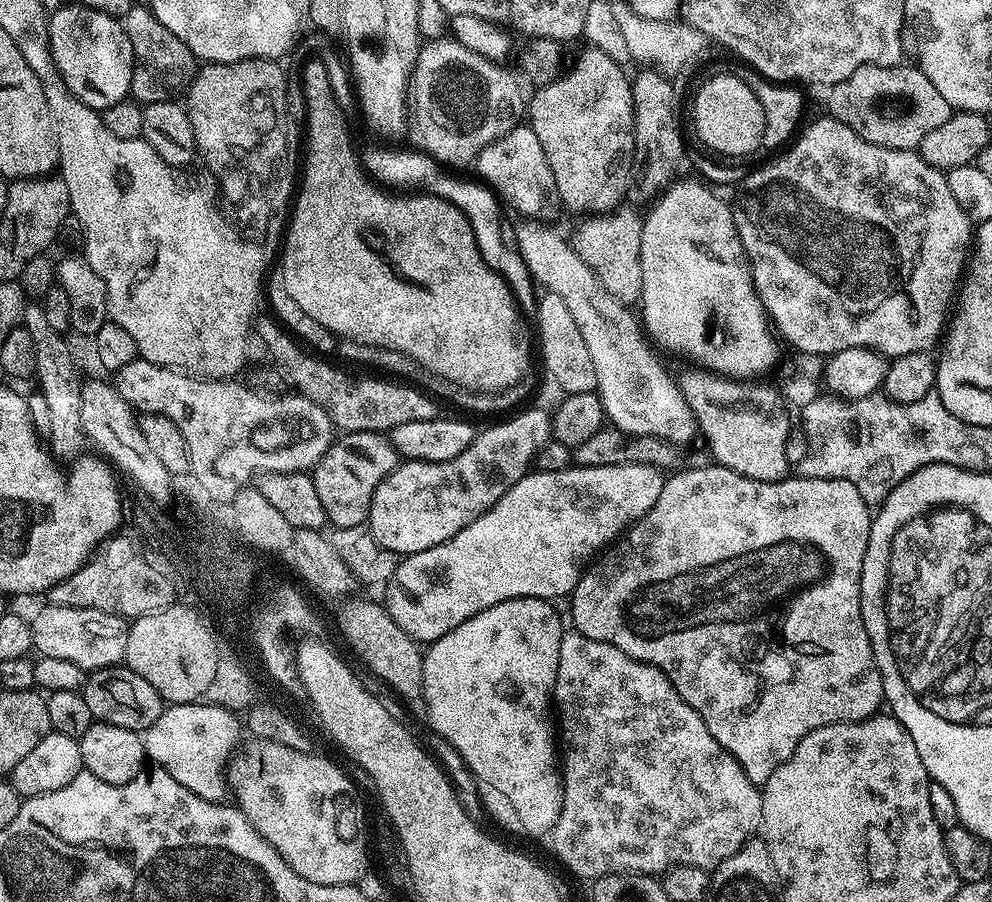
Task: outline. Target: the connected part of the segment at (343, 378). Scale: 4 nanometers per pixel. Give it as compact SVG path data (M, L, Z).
M261 315L255 321L254 332L262 338L262 342L266 342L266 350L268 351L268 360L277 370L284 375L285 381L289 385L292 384L299 395L304 396L310 402L317 404L328 417L332 419L333 425L341 433L349 432L378 432L381 434L391 433L392 429L398 426L406 426L406 422L426 422L427 420L437 419L438 407L437 401L429 396L427 391L420 392L408 382L397 382L392 378L380 378L384 380L359 380L356 376L347 376L340 368L335 368L332 364L327 364L327 359L317 358L315 355L309 354L271 315Z

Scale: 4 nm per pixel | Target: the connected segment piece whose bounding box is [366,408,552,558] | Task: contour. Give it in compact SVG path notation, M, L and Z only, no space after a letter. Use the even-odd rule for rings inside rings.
M540 408L524 411L517 411L511 418L501 419L504 420L501 424L496 424L485 432L477 431L470 446L466 446L466 450L462 450L458 458L450 458L446 462L409 460L396 467L378 486L378 490L374 490L374 498L370 502L366 527L371 530L373 538L386 550L403 558L415 552L430 550L454 538L458 530L470 526L470 522L491 510L498 498L502 498L502 494L510 490L510 486L528 475L537 452L548 443L552 435L552 421L547 411L544 413Z

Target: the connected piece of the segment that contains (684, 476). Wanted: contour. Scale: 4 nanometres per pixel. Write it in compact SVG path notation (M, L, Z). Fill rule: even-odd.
M708 462L705 468L688 468L685 472L676 472L673 476L669 475L662 486L662 494L658 494L658 502L654 502L654 506L650 506L650 510L646 510L644 517L627 529L599 559L589 563L588 567L584 569L584 573L581 574L578 586L572 591L570 597L570 603L572 603L571 627L575 631L581 632L586 638L594 638L598 642L606 642L607 644L618 646L618 650L630 654L630 658L643 660L645 664L653 664L655 668L662 670L666 674L668 681L674 686L674 690L678 690L681 698L699 714L702 722L706 722L706 730L710 730L710 734L714 734L717 742L742 766L746 778L750 778L750 782L754 782L757 786L765 784L770 778L770 774L774 774L774 770L778 770L778 766L782 766L782 762L786 762L790 758L790 754L794 754L798 742L802 742L802 738L806 738L806 734L810 734L810 730L818 730L822 726L830 726L831 724L849 724L859 720L868 720L872 716L877 715L885 703L882 678L872 653L870 638L866 634L866 626L862 618L862 606L860 605L862 566L864 565L864 555L866 554L866 546L868 545L870 530L872 529L873 513L870 511L870 505L862 498L862 494L858 494L855 486L845 480L823 480L822 478L806 478L805 476L795 478L796 480L792 479L785 478L774 482L762 482L754 478L746 478L729 468L721 468L715 462Z

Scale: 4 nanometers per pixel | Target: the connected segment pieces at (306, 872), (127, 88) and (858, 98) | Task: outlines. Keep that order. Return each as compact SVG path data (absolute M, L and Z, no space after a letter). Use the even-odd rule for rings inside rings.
M253 739L244 752L231 757L226 764L226 784L236 795L235 807L258 830L258 834L302 878L326 886L356 884L368 868L368 852L364 849L364 808L356 797L356 788L336 764L324 756L315 756L312 750L284 746L278 742Z
M83 2L64 4L48 17L48 37L56 69L62 74L65 86L82 103L103 110L129 99L132 90L132 47L130 38L126 38L123 23L117 17L101 14L98 10L90 10Z
M867 64L850 78L831 85L828 92L828 108L831 119L850 126L862 138L887 148L919 149L922 138L942 126L954 114L954 109L938 94L934 82L915 66L874 66Z

